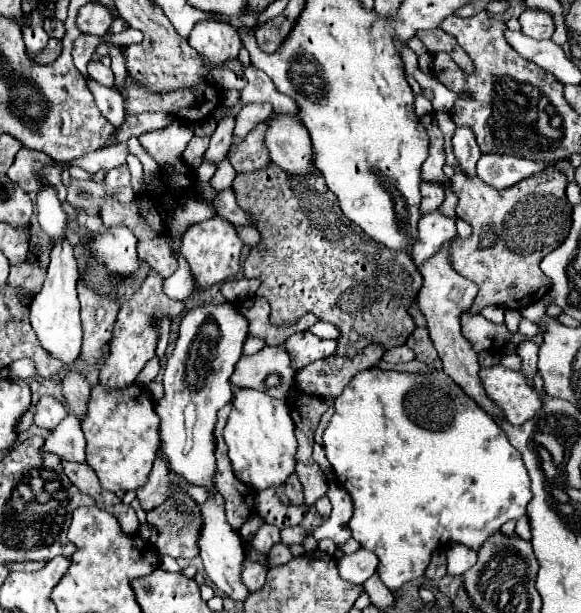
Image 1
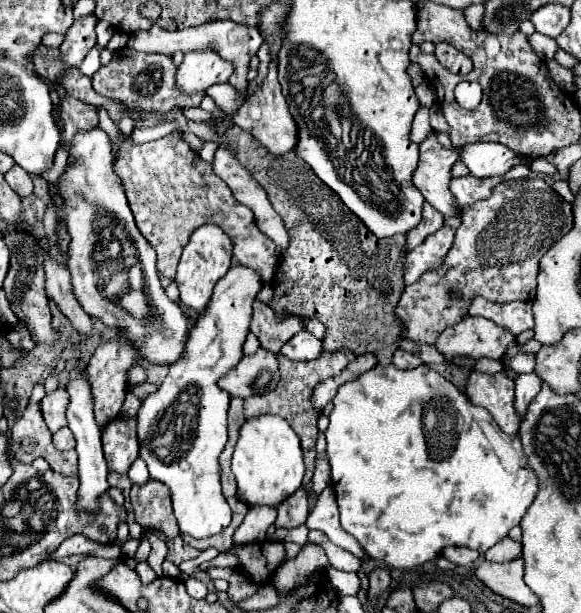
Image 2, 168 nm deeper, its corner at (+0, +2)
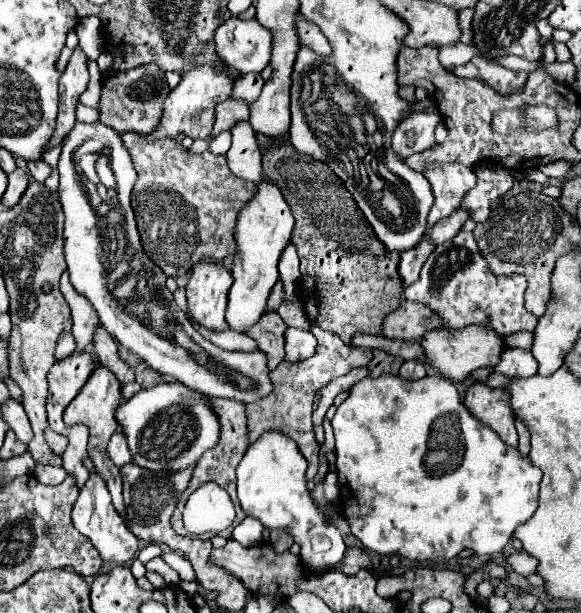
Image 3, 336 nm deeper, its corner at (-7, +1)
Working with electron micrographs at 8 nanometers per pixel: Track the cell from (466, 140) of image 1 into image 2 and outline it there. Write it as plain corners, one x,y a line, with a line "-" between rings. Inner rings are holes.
463,176
463,178
453,178
451,180
451,194
455,198
457,210
465,210
467,206
485,200
491,196
493,186
497,186
499,180
495,178
475,178
475,176

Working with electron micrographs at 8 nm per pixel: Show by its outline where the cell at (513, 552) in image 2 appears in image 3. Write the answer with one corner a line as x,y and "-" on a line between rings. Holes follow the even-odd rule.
524,549
508,555
506,565
510,571
514,571
518,575
528,575
528,573
536,571
536,559
530,553
524,553

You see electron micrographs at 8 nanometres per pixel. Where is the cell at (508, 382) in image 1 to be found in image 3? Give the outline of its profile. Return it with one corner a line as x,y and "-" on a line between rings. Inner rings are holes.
476,381
468,387
464,405
476,419
490,425
502,437
504,443
512,447
518,445
518,433
514,427
516,417
512,413
506,389
492,389
486,383

